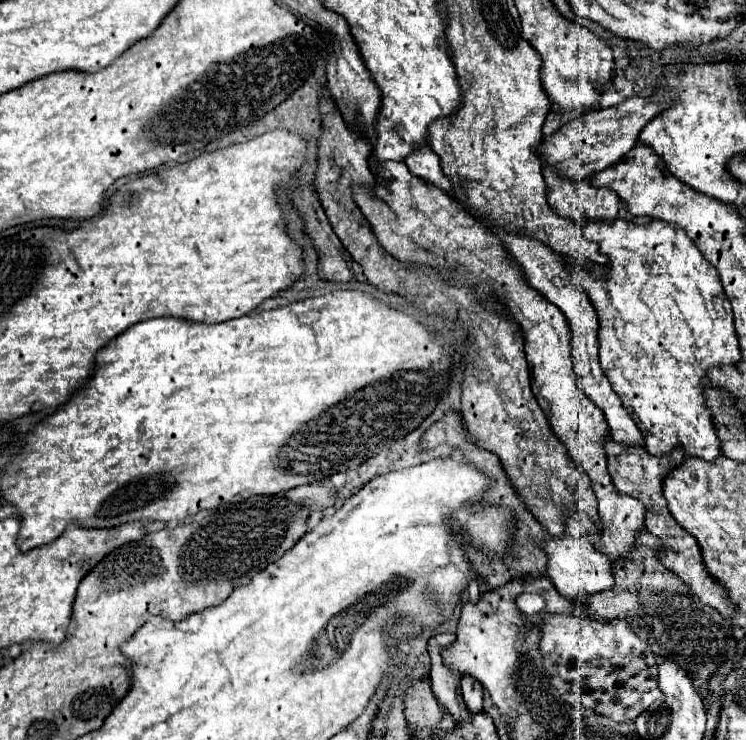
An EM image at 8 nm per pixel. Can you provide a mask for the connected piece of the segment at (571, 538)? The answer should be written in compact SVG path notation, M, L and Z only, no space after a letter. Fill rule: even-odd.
M570 514L566 520L566 532L562 538L550 538L544 544L544 552L548 554L548 578L556 586L556 590L570 598L578 600L582 596L594 596L596 592L612 588L614 572L612 572L612 560L606 558L596 550L596 546L590 542L590 526L594 526L584 514Z

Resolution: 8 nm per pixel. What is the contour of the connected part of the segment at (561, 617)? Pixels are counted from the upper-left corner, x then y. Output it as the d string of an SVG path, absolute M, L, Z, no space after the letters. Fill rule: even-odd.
M546 614L542 622L540 654L552 684L568 702L574 698L614 722L634 722L656 700L662 700L656 684L656 656L624 620L598 622L576 614Z

